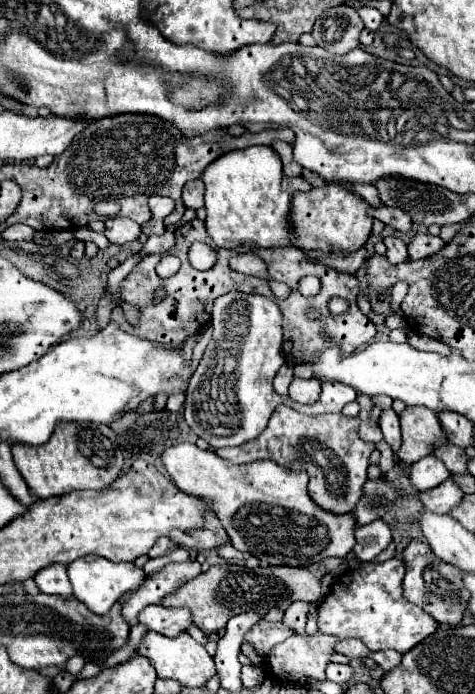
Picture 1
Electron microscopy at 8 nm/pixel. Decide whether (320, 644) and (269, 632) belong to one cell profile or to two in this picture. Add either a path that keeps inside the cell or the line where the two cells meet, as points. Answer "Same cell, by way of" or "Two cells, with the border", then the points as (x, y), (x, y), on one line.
Two cells, with the border (265, 659), (271, 656), (272, 650), (279, 643), (286, 641), (291, 635), (294, 635), (295, 632)

